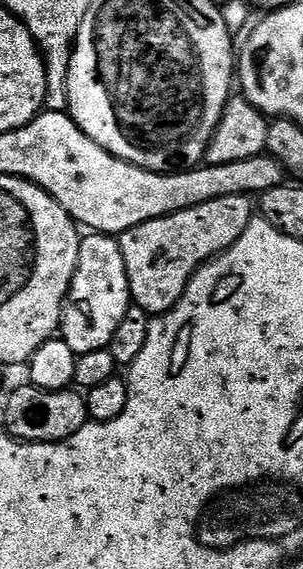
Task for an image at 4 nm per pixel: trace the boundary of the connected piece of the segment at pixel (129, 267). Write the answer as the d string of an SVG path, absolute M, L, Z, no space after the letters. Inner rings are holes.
M222 195L222 199L210 199L210 203L195 205L186 211L150 219L119 234L122 259L126 263L126 279L135 305L142 307L150 315L159 315L173 309L178 299L182 299L195 273L199 273L200 268L207 265L213 257L219 257L221 253L227 253L235 245L240 244L242 231L246 231L246 227L253 219L254 201L251 196Z

